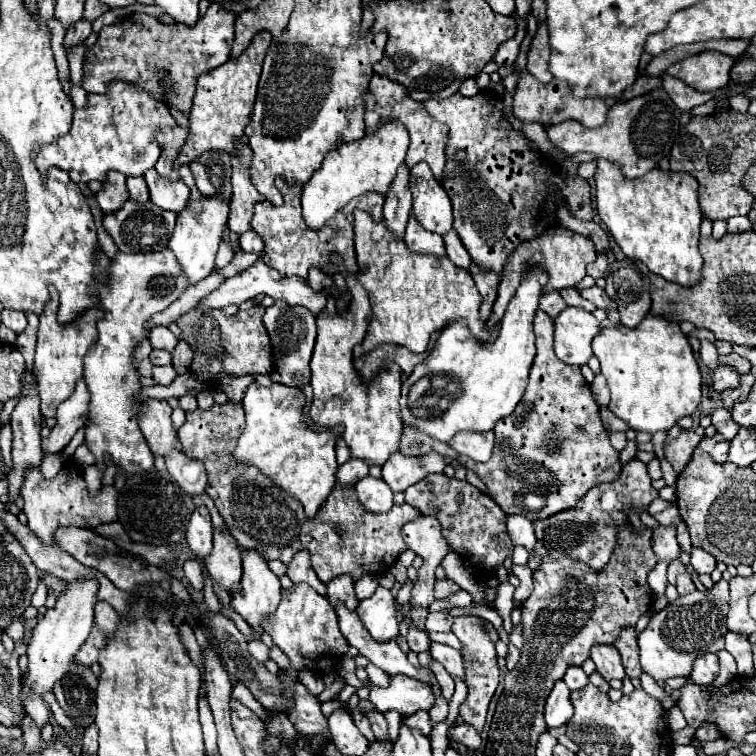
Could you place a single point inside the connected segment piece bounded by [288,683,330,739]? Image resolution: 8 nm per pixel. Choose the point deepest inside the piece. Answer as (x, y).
(305, 714)

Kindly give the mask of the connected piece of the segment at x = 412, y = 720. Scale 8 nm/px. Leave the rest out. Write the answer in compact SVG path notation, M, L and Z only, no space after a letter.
M418 711L418 713L414 713L414 715L408 715L406 723L408 723L408 727L422 729L424 735L430 735L430 731L432 731L432 723L430 723L428 711Z

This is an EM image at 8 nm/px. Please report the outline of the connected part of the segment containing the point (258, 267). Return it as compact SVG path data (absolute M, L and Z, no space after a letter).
M258 259L252 267L248 267L246 271L226 279L216 291L212 291L210 295L206 295L198 305L202 307L216 307L222 309L226 305L240 305L246 299L252 299L256 295L270 295L272 299L284 299L290 305L302 305L306 309L310 309L314 315L318 315L324 307L326 307L326 297L318 291L314 291L306 279L298 279L298 277L282 277L278 275L278 271L274 271L272 267L266 267L266 263L262 259Z

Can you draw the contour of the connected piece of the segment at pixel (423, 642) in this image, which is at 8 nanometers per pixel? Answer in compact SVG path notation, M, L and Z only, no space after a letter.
M410 625L410 631L408 631L408 645L412 651L420 653L420 651L428 651L428 643L430 643L430 637L426 631L418 631L414 625Z

